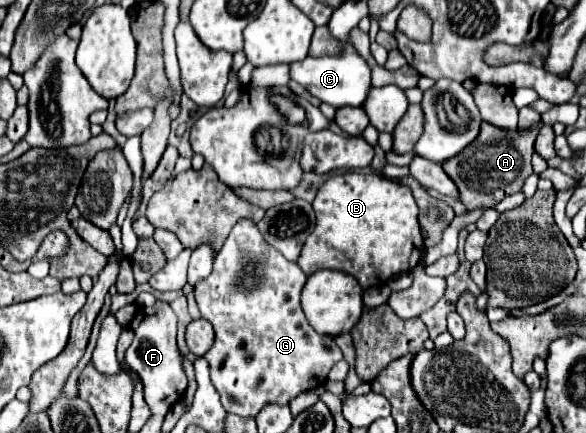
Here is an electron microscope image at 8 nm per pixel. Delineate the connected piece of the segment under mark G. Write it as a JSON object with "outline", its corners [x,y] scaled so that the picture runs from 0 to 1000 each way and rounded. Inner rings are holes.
{"outline":[[[411,506],[398,524],[384,566],[377,570],[363,607],[363,630],[336,654],[333,663],[336,704],[343,714],[343,727],[367,760],[367,792],[353,811],[350,829],[360,848],[360,880],[374,903],[377,931],[387,954],[401,954],[411,963],[435,963],[456,931],[490,935],[510,908],[551,889],[558,880],[561,852],[585,829],[582,806],[575,801],[568,778],[544,774],[541,764],[534,764],[534,755],[527,755],[517,727],[510,681],[520,649],[524,635],[514,626],[507,607],[490,603],[486,594],[480,594],[480,584],[462,575],[449,557],[432,510],[425,515],[425,506]],[[418,607],[432,607],[432,635],[439,635],[439,663],[432,663],[432,672],[411,672],[411,663],[404,663],[404,654],[411,654],[411,626],[418,626]]]}

